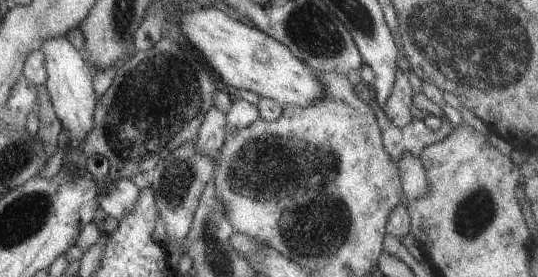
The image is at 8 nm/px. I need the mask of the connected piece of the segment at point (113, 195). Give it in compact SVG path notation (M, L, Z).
M121 179L109 185L107 192L99 197L99 206L117 220L134 211L139 196L138 187L131 179Z

